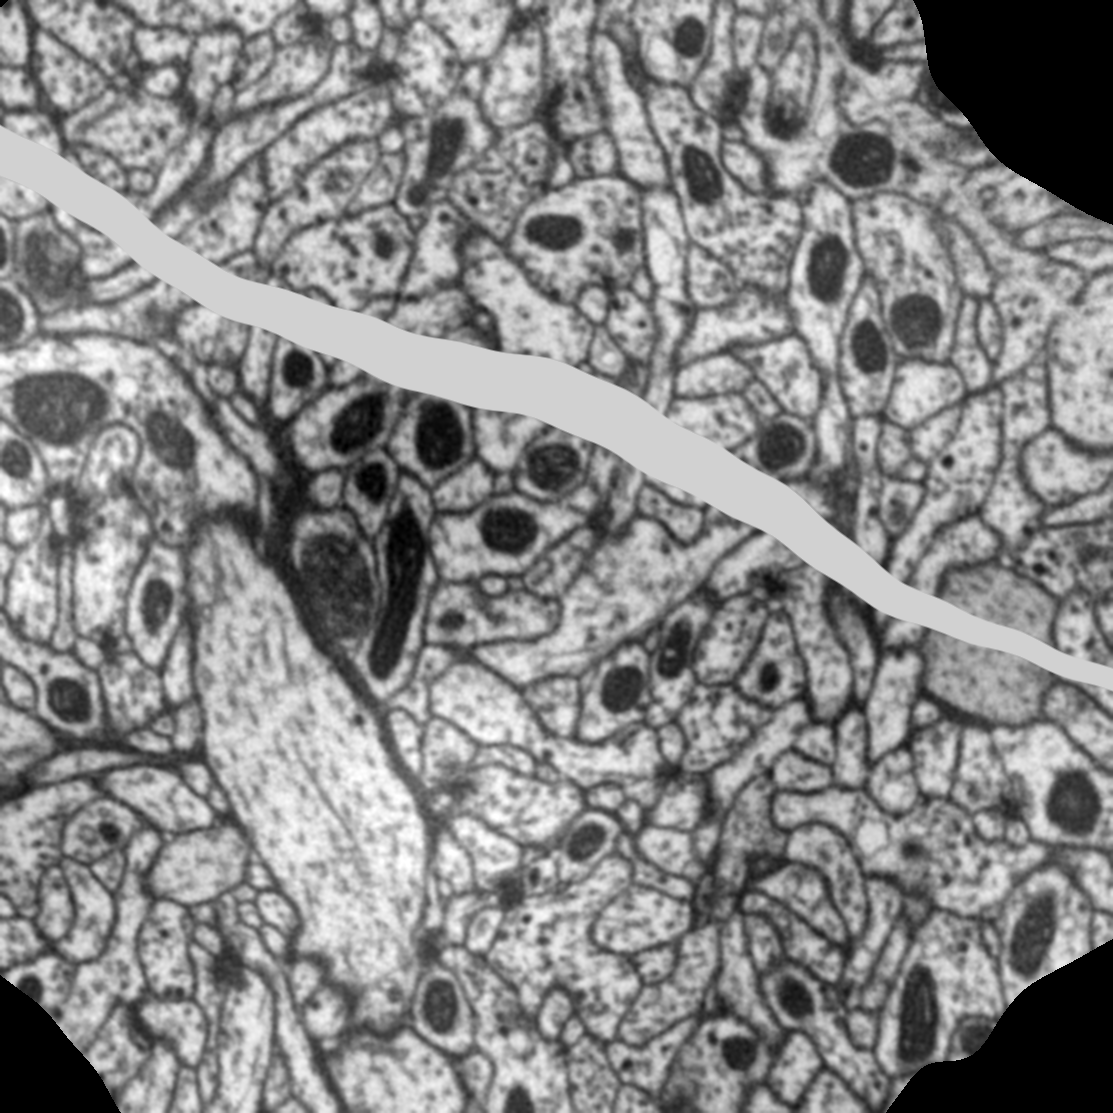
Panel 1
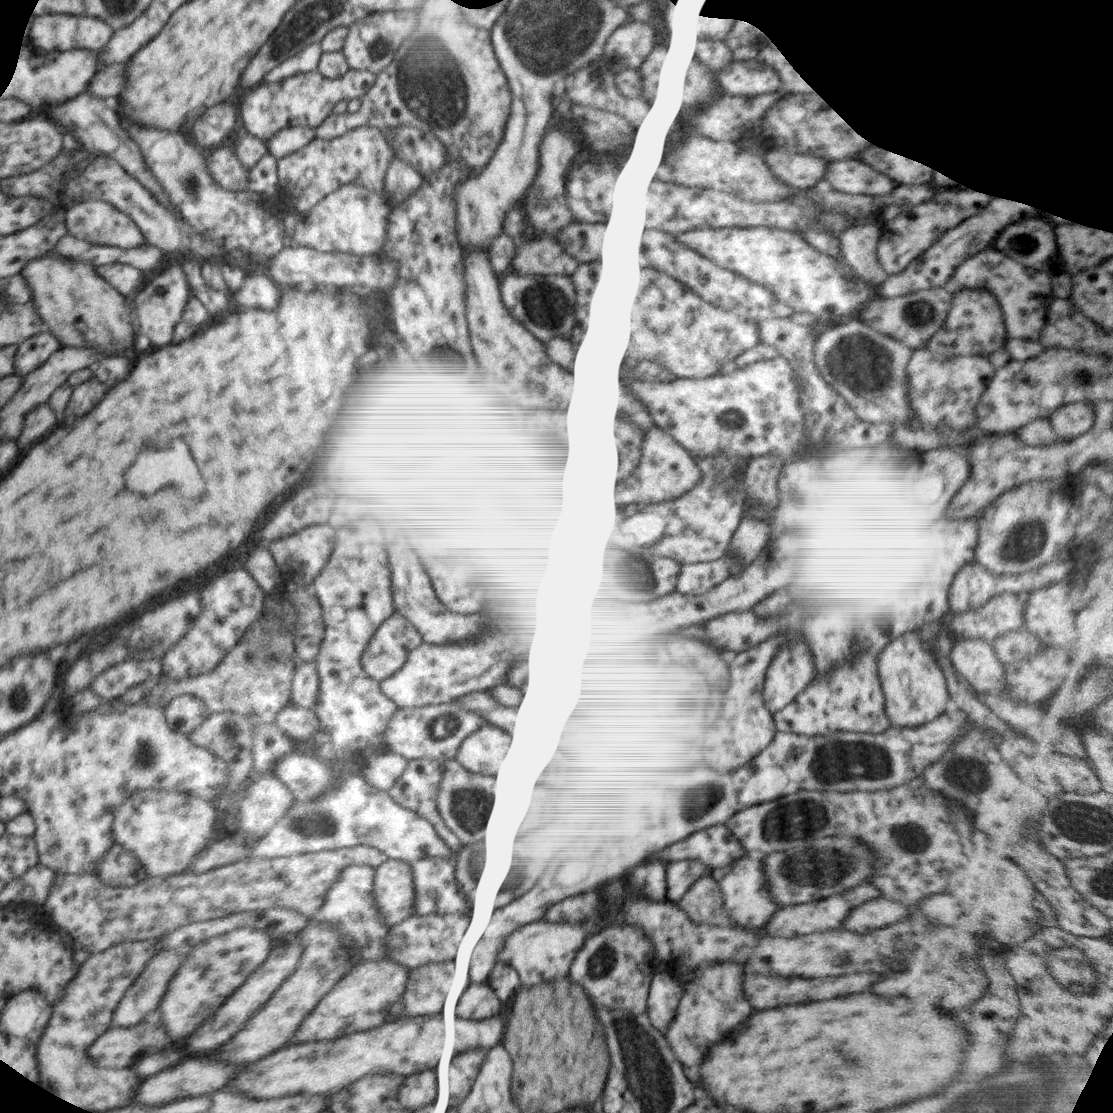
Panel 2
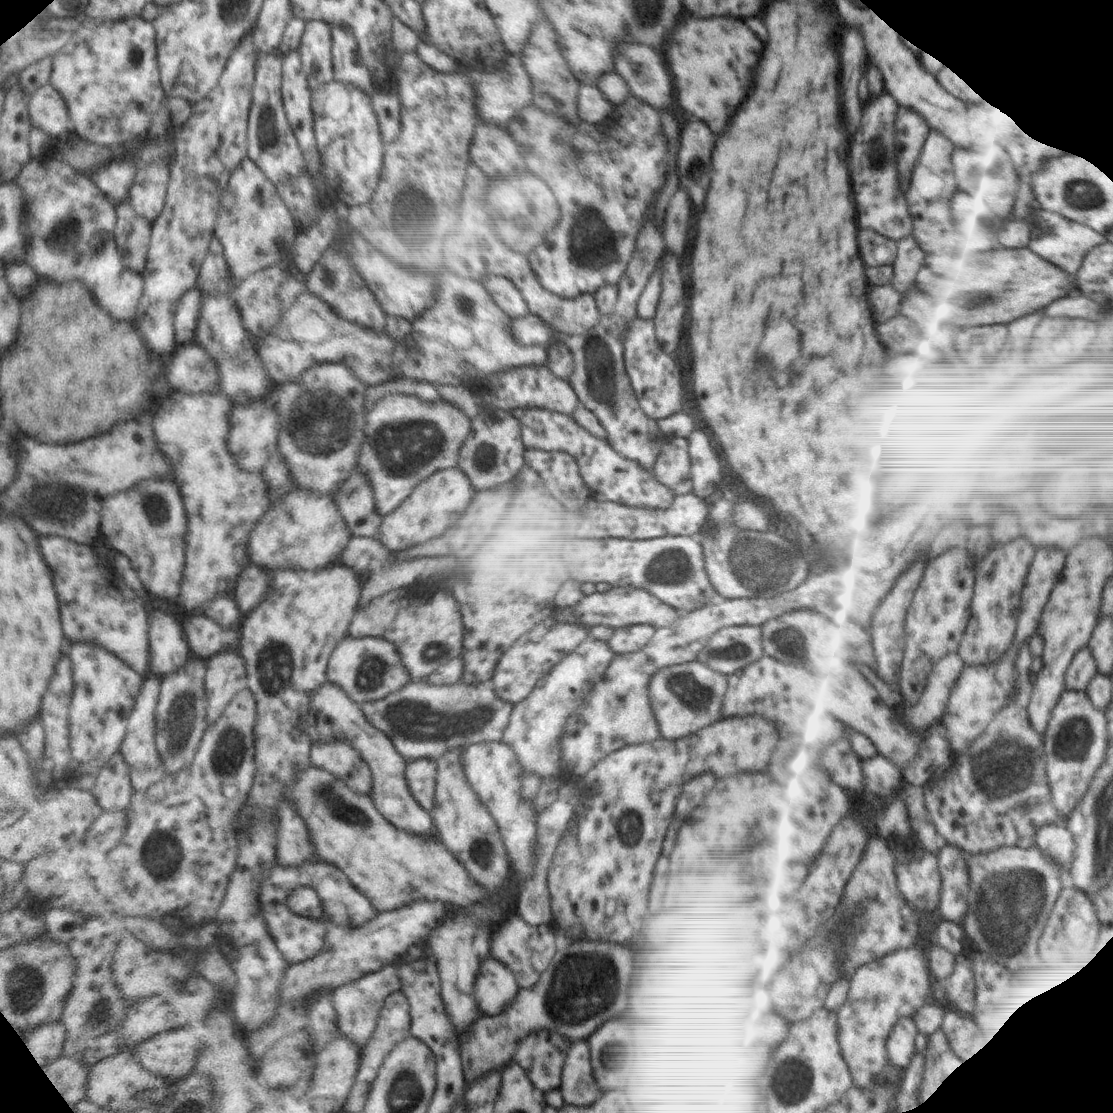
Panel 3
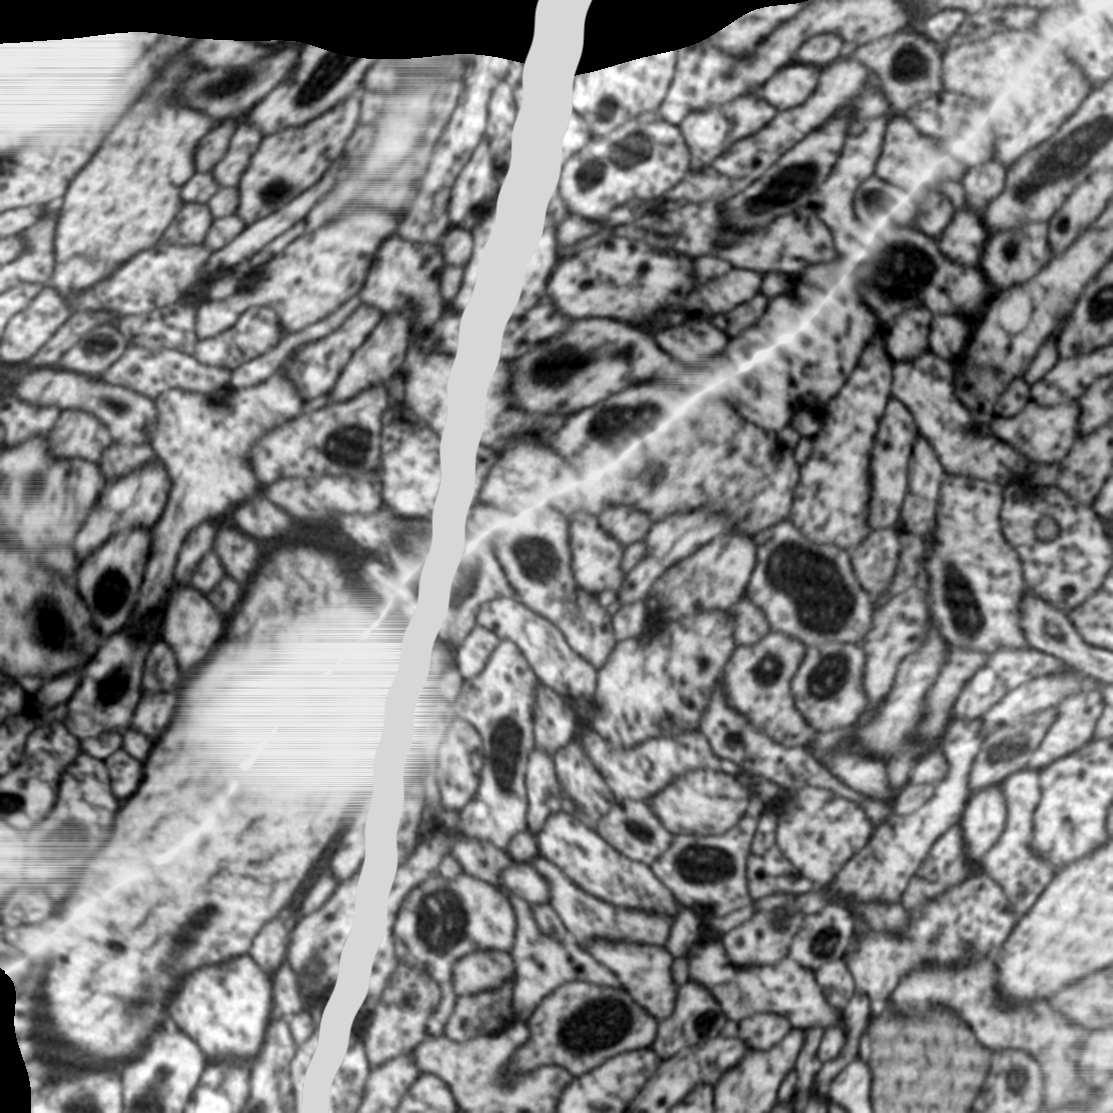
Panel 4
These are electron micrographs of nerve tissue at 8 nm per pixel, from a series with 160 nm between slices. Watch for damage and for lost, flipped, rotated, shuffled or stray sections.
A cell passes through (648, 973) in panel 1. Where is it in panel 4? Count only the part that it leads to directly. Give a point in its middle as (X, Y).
(480, 1015)

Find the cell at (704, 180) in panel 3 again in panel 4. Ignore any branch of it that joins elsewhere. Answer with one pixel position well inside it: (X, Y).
(270, 949)

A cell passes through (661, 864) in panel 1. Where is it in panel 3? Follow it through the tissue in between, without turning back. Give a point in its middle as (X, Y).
(505, 296)

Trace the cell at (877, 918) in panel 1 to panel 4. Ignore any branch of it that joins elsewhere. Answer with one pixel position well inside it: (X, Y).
(744, 1096)

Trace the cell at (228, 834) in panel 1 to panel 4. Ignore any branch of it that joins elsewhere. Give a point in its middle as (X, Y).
(22, 625)

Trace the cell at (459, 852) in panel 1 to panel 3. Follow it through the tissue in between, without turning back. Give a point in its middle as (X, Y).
(667, 322)

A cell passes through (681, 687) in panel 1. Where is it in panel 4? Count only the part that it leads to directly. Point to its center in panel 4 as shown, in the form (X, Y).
(637, 830)

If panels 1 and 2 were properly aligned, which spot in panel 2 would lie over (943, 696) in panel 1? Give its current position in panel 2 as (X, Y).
(523, 994)

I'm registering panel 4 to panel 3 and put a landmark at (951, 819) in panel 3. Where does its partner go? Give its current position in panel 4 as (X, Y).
(440, 175)

